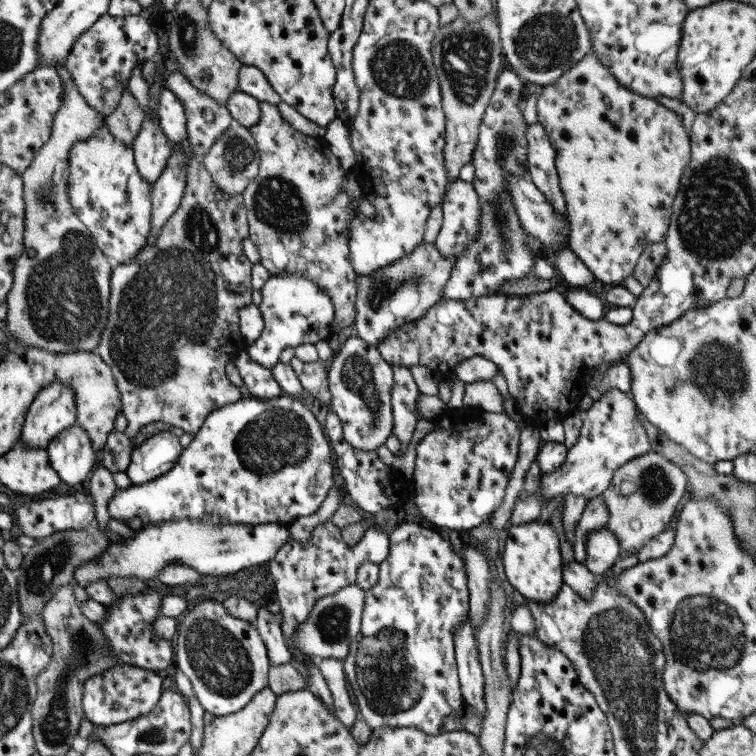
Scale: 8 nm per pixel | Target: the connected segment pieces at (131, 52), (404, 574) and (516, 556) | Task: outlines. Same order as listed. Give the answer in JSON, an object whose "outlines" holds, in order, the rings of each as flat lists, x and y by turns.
{"outlines":[[[104,14,100,16,83,35,80,35,73,41,71,51,68,52,67,58,65,59,64,67,70,79,73,81,79,96,85,101,85,104,87,104,89,108,96,110,98,114,106,117,113,112,121,93,127,89,129,75,131,74,133,66,158,58,158,48,158,38,144,17,139,15,109,16]],[[406,520,388,530,388,553,383,562,378,564,377,582,365,591,363,608,360,616,360,625,358,638,349,643,348,653,343,659,342,671,346,678,347,684,353,690,357,712,361,720,372,729,389,727,389,728,416,728,425,734,437,736,442,732,442,726,445,717,453,713,463,705,462,696,456,673,454,660,454,634,460,627,460,624,468,616,468,590,466,585,465,569,463,559,460,555,453,552,449,541,444,540,440,534,431,529,421,527,417,521]],[[533,520,529,524,511,525,507,530,507,537,501,550,501,566,503,572,513,589,514,595,532,601,550,601,560,589,562,583,562,565,559,556,559,539,553,526,546,522]]]}

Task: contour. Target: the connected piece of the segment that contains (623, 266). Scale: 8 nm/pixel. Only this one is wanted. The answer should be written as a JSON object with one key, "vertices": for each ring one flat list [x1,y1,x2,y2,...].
{"vertices":[[589,53,564,72,553,84,541,86,541,93,536,96,537,120,547,133,551,146,555,150,554,165,556,168,557,182,565,201,565,216,568,222,568,249,581,260,587,270,606,285,620,286,623,279,632,274,633,267,639,255,648,244,662,242,670,223,671,205,684,173,685,165,690,157,690,138,683,129,681,115,661,106,654,98,638,95,626,89,617,82,617,79,602,65,595,53]]}

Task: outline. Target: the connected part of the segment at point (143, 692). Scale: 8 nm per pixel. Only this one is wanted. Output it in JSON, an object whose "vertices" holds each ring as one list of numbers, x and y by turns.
{"vertices":[[121,663,85,680,81,693,81,710,84,718,95,727,108,727,126,720,133,720,147,714,156,706,161,696,161,686,164,684,165,681,161,680,157,672]]}

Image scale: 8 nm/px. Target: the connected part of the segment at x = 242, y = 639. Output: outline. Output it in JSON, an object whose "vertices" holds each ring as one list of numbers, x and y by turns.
{"vertices":[[210,598,195,603,185,612,176,630,172,640,173,666,187,677,204,712,214,717,237,712,256,692,267,686,270,664,258,630,253,622,229,616,219,601]]}

